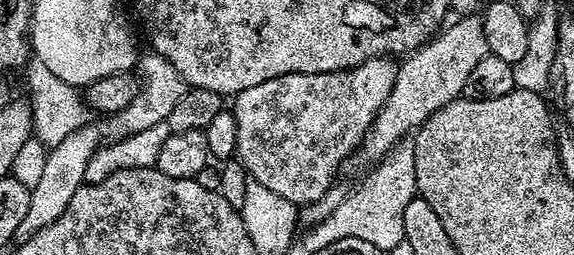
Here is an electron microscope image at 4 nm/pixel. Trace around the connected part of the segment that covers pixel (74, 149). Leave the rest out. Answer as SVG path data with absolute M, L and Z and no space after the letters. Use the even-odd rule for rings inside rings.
M147 52L139 57L138 72L142 79L143 98L130 103L124 111L118 115L112 114L105 117L102 122L87 122L68 134L58 144L51 147L46 155L43 173L40 182L30 191L28 213L21 223L19 235L27 237L34 235L39 230L54 224L60 214L72 200L72 195L85 183L89 162L107 142L120 141L128 136L133 136L152 126L165 123L170 113L173 112L177 102L181 100L186 83L174 66L162 55ZM106 140L106 141L105 141Z

